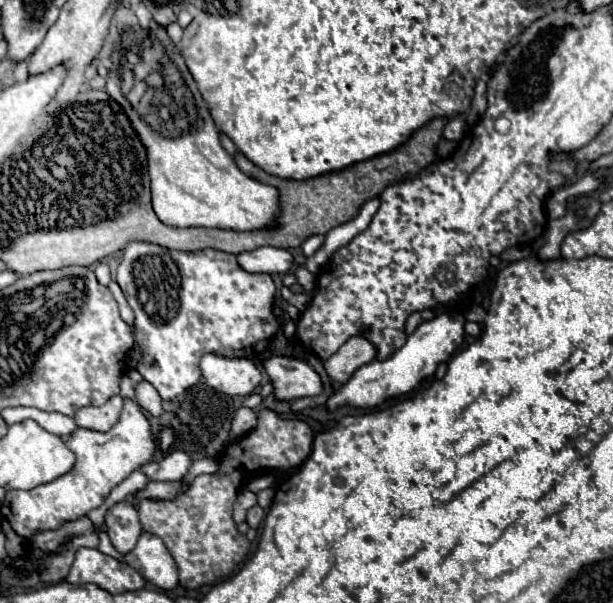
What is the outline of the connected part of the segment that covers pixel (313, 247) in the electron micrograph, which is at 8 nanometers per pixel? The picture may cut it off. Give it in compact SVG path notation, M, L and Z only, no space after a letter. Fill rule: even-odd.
M311 236L311 238L307 238L307 242L303 242L303 254L305 256L313 256L321 246L323 246L323 242L325 242L325 236Z

